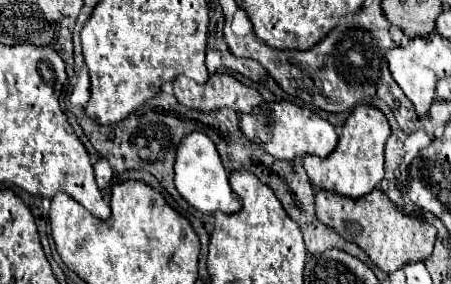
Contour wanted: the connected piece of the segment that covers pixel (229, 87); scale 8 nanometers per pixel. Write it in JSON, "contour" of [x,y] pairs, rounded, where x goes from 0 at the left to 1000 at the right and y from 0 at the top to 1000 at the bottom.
{"contour":[[[503,257],[468,264],[455,299],[437,299],[428,278],[401,264],[384,285],[384,306],[392,356],[437,391],[508,377],[525,398],[557,398],[583,356],[574,320],[539,299]]]}

